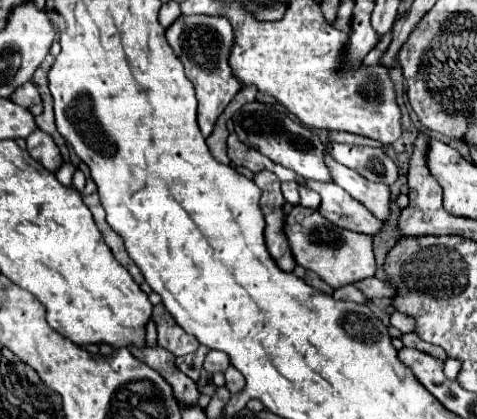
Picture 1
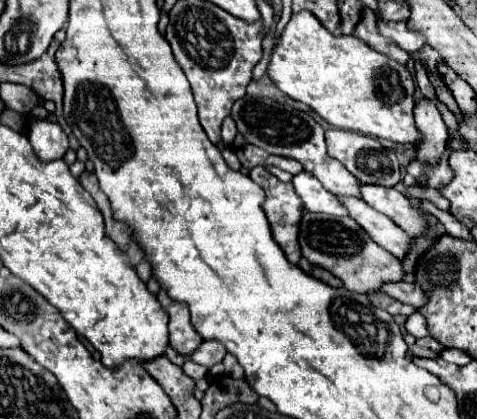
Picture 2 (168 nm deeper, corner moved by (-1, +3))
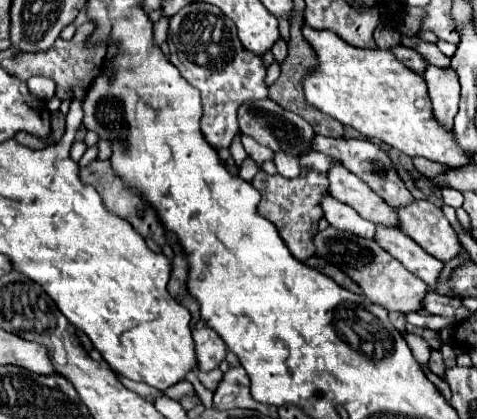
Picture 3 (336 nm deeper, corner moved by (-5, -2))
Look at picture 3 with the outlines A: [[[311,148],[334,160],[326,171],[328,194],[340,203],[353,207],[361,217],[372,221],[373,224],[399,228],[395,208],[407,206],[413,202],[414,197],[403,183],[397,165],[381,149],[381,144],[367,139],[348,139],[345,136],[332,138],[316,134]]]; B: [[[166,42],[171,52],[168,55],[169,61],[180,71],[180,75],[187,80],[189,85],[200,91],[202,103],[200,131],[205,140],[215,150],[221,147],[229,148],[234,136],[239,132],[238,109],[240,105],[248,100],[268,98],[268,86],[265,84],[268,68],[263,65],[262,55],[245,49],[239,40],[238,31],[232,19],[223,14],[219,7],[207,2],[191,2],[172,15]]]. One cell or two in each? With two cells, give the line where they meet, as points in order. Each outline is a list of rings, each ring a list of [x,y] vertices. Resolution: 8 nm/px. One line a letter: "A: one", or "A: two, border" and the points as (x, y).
A: two, border (334, 160), (339, 161), (353, 174), (361, 178), (394, 208)
B: one

